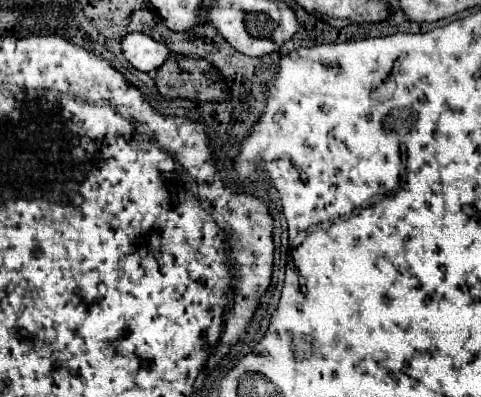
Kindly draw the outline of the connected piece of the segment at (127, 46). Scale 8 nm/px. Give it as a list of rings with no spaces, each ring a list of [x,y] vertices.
[[[126,34],[120,44],[124,58],[142,72],[154,72],[168,56],[168,48],[146,34]]]

